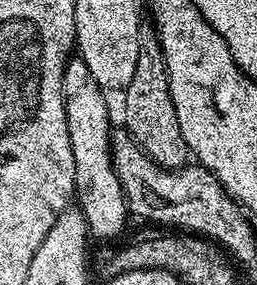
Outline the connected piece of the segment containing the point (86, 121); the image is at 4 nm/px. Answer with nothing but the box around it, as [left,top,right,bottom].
[63,56,131,238]

